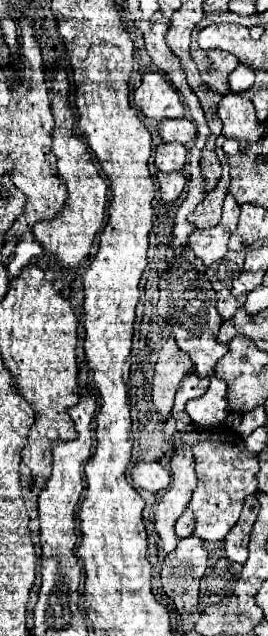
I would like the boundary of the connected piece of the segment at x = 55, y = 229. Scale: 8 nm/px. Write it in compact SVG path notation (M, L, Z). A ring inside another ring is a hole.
M55 71L51 83L53 83L51 87L55 93L55 99L51 99L51 111L55 117L53 155L57 157L57 173L59 173L57 177L67 187L67 201L55 219L37 223L33 227L33 237L45 251L53 253L53 257L57 259L57 263L65 271L69 271L69 269L77 267L79 261L83 261L89 255L93 239L103 225L103 215L105 215L105 205L107 205L107 185L105 185L103 177L99 175L95 161L91 157L91 153L87 151L87 145L73 133L75 111L73 111L71 101L69 101L69 89L65 83L65 73Z

